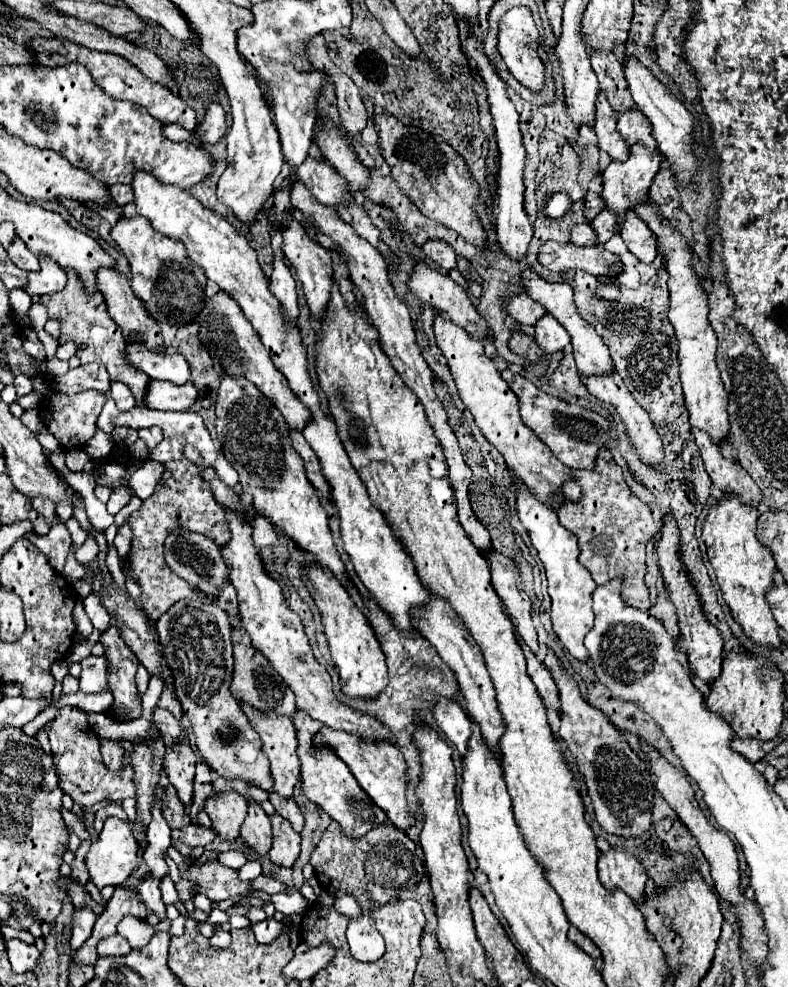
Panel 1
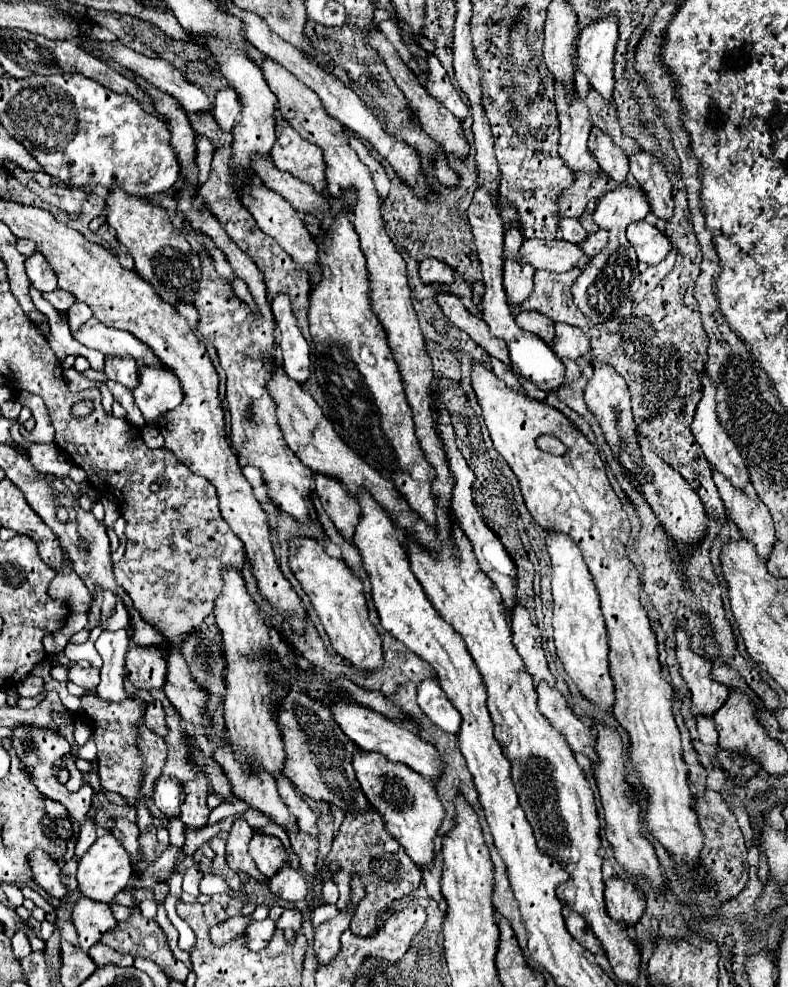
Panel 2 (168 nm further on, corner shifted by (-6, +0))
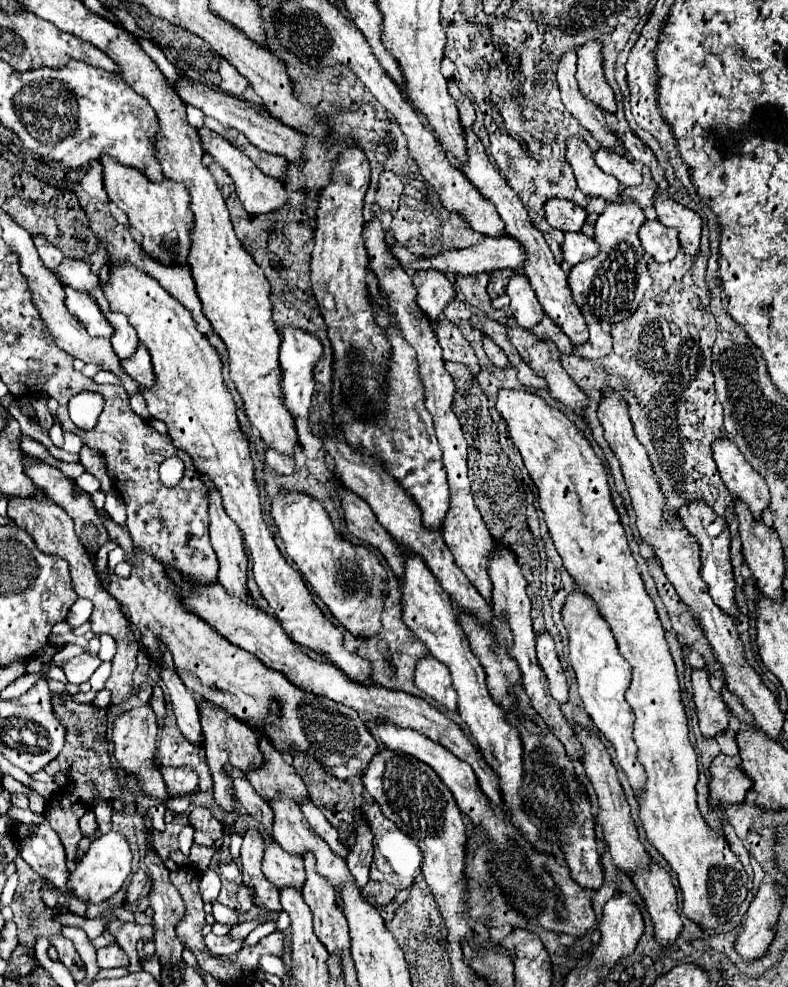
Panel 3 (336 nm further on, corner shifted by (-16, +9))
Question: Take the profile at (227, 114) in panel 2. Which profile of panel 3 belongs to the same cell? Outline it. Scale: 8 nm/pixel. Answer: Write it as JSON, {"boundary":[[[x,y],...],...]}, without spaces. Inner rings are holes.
{"boundary":[[[222,59],[222,63],[220,63],[220,69],[218,69],[218,71],[220,71],[220,75],[222,75],[220,89],[226,91],[226,93],[230,93],[230,95],[234,95],[234,97],[242,97],[244,91],[248,89],[248,79],[242,77],[242,75],[236,71],[236,67],[228,65],[228,61],[224,61],[224,59]]]}

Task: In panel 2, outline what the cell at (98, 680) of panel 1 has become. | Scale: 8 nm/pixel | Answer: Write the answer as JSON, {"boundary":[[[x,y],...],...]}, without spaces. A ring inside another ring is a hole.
{"boundary":[[[76,664],[70,666],[68,670],[68,680],[82,686],[82,688],[92,688],[92,686],[98,686],[100,682],[100,672],[96,668],[80,668]]]}

